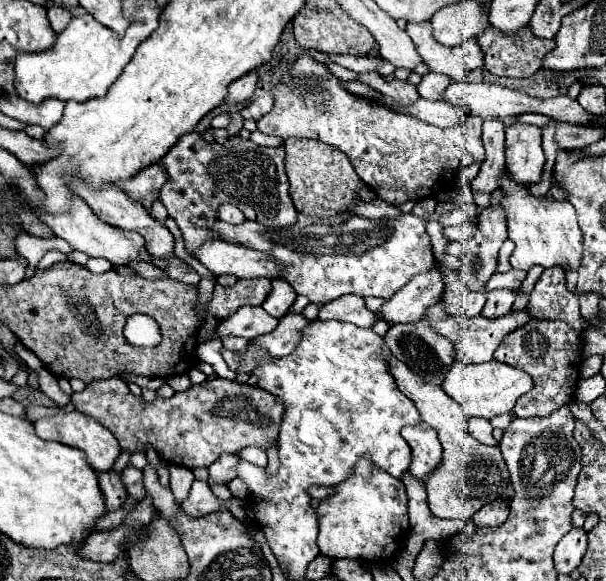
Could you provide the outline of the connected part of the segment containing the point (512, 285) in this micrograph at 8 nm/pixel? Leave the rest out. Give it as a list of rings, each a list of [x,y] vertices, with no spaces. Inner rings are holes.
[[[510,270],[506,274],[494,274],[488,284],[486,284],[486,292],[494,290],[494,288],[508,288],[508,290],[518,290],[522,280],[526,278],[526,272],[524,270]]]

